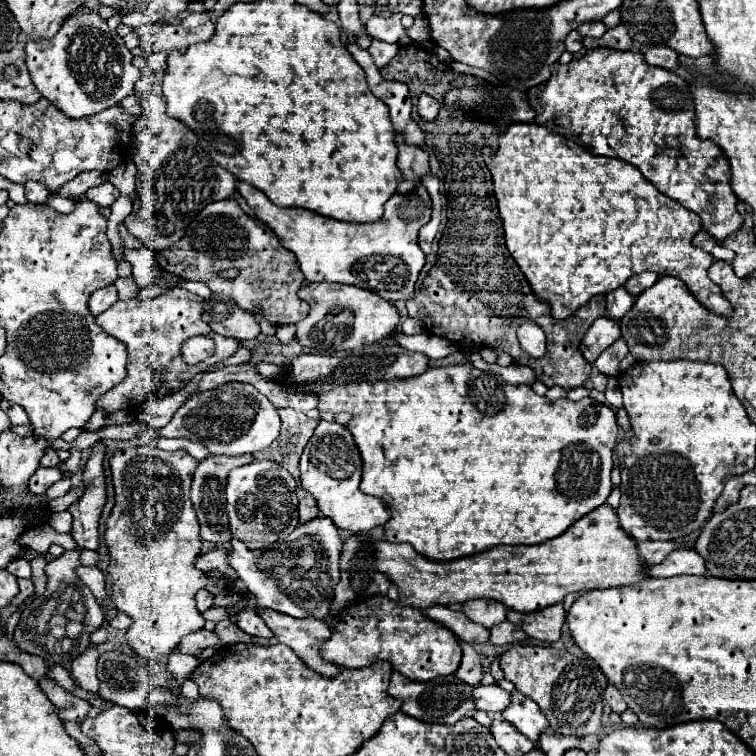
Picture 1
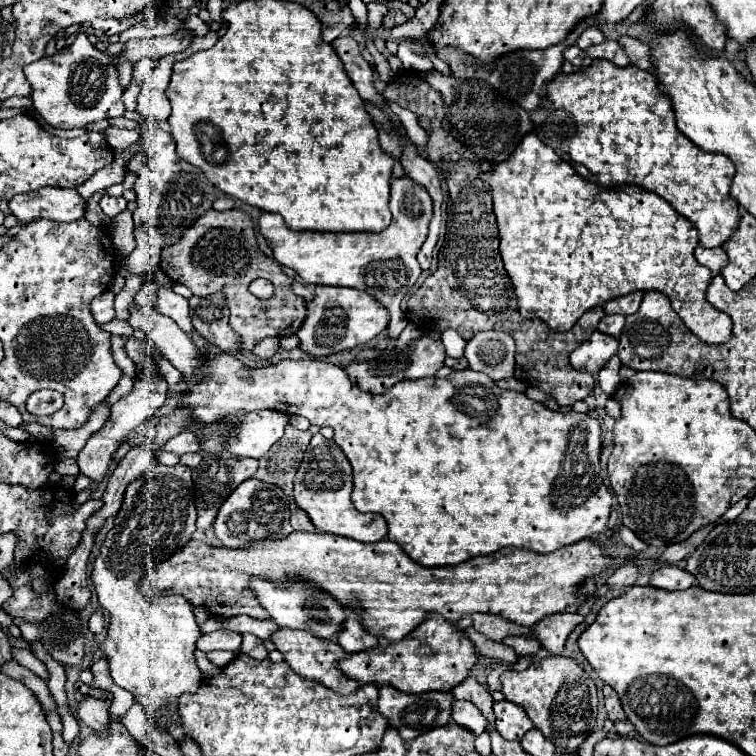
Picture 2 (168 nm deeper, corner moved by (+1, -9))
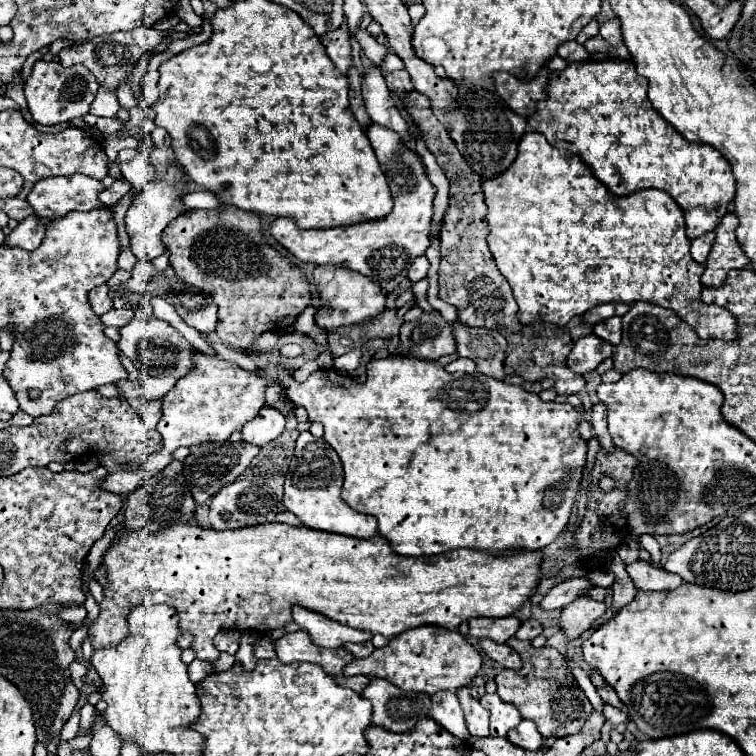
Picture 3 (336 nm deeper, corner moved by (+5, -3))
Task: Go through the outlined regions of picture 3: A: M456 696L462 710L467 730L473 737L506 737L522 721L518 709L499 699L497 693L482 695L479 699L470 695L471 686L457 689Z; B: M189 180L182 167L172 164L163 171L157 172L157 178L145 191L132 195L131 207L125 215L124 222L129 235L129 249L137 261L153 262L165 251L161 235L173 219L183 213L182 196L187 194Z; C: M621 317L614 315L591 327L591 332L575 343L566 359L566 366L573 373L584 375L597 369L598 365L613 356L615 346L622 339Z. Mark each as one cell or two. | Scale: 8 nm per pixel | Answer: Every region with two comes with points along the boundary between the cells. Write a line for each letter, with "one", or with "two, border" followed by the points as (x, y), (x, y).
A: two, border (479, 700), (478, 702), (487, 712), (488, 729), (491, 735)
B: one
C: two, border (591, 332), (603, 340), (614, 346)

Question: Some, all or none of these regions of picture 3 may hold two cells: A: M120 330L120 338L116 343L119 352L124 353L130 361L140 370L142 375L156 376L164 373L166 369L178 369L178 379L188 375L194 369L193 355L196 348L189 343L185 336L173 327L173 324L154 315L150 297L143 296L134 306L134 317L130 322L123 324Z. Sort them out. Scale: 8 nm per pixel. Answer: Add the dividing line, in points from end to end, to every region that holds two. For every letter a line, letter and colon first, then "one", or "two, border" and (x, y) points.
A: one

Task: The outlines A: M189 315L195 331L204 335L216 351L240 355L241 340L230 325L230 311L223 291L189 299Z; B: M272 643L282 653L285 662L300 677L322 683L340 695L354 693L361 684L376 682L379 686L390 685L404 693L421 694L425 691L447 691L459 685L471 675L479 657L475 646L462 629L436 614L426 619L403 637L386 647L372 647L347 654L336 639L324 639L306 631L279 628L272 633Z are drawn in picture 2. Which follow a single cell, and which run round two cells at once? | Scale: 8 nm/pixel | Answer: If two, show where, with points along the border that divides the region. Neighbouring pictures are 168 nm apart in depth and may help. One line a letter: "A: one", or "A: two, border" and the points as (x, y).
A: one
B: two, border (347, 654), (336, 665), (346, 676), (360, 684)

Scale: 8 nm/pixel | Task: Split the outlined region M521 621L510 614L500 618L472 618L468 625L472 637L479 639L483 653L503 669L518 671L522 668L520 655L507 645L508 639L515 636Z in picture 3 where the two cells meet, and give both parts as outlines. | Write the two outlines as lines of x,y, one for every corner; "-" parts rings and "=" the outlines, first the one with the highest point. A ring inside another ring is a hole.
512,614
500,618
472,618
468,621
469,635
479,641
488,638
495,643
507,644
508,639
515,636
520,624
521,621
=
488,638
481,639
480,644
483,653
489,657
489,659
501,665
503,669
518,671
522,668
523,662
521,661
520,655
507,644
495,643
494,640

